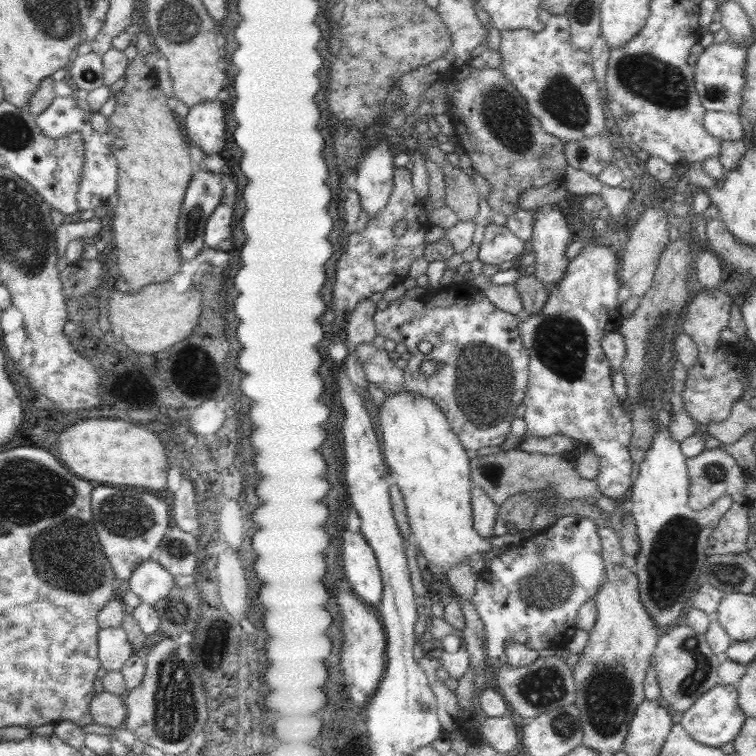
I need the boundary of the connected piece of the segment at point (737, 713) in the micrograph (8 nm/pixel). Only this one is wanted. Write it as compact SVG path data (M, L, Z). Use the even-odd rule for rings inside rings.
M716 685L700 695L688 710L682 713L680 724L684 730L699 744L712 748L734 742L740 732L747 715L738 706L738 692L732 685Z

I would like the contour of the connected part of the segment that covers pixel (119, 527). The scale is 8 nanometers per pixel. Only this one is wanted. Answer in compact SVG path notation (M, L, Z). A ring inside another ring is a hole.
M96 486L92 492L94 528L118 582L129 581L132 571L155 554L173 522L166 504L142 488Z

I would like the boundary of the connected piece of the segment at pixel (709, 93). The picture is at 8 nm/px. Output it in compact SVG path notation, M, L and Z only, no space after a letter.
M732 40L709 45L695 64L695 88L706 110L738 113L745 81L746 47Z

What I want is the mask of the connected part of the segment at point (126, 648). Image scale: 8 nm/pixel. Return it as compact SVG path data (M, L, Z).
M122 627L100 629L97 634L98 658L107 671L121 671L124 663L134 655L134 645Z

